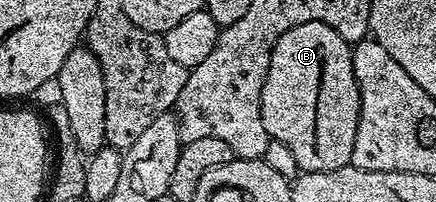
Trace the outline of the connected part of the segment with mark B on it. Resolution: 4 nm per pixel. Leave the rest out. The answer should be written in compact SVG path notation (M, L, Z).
M302 22L283 32L270 54L260 109L268 139L282 142L294 154L300 172L349 167L360 113L352 45L322 22Z

